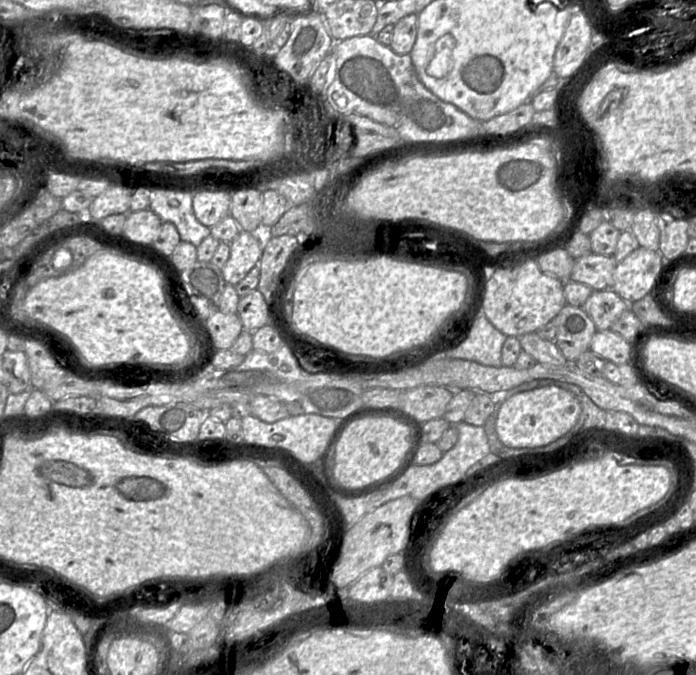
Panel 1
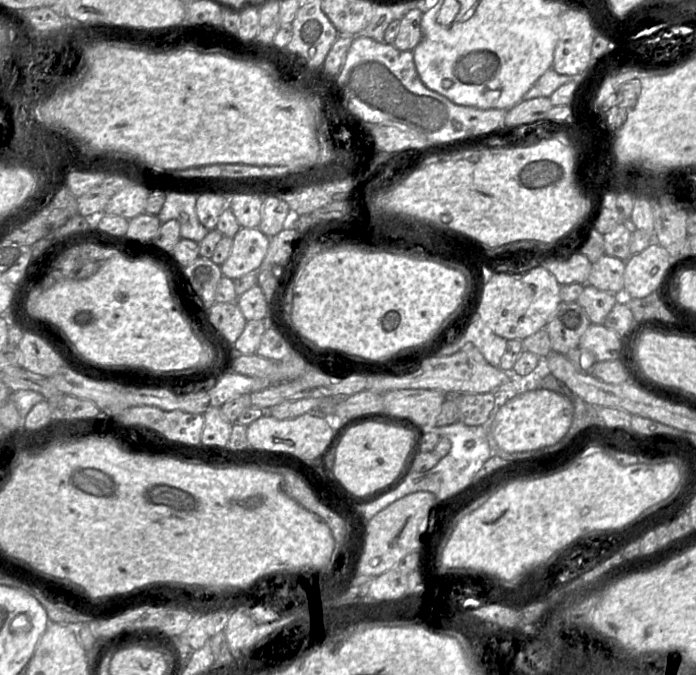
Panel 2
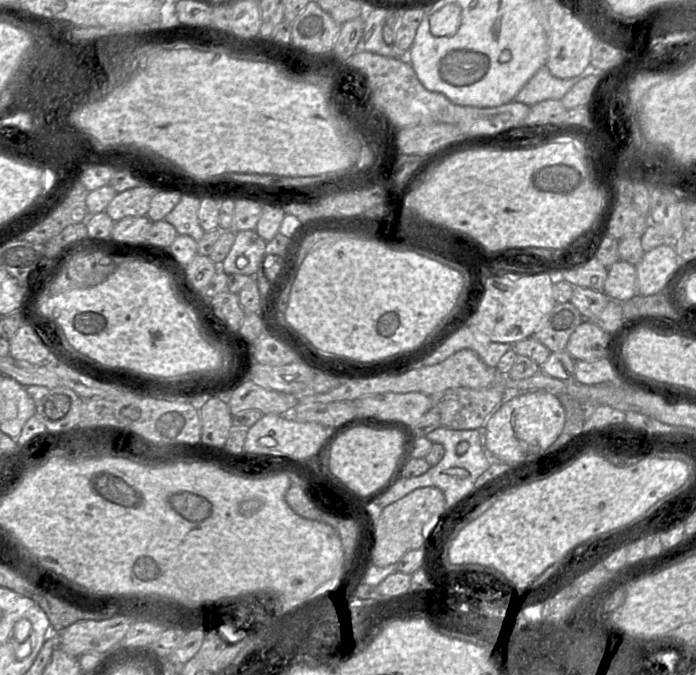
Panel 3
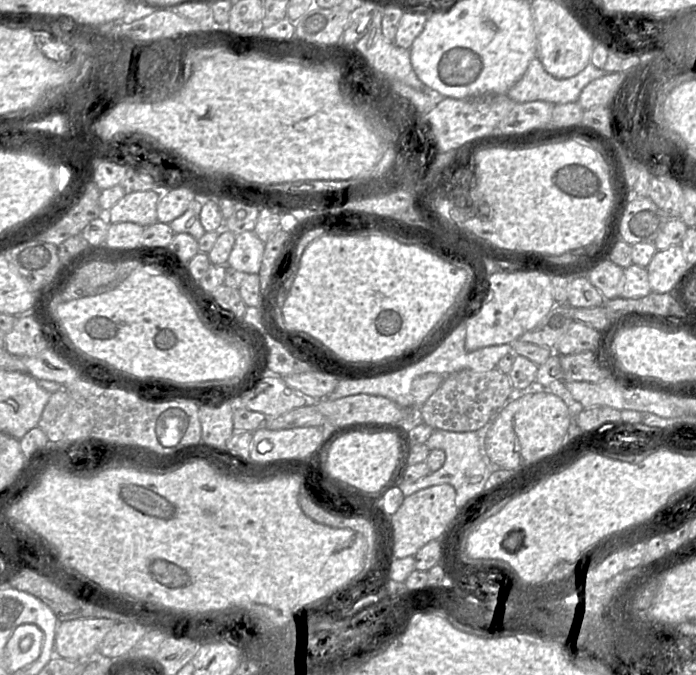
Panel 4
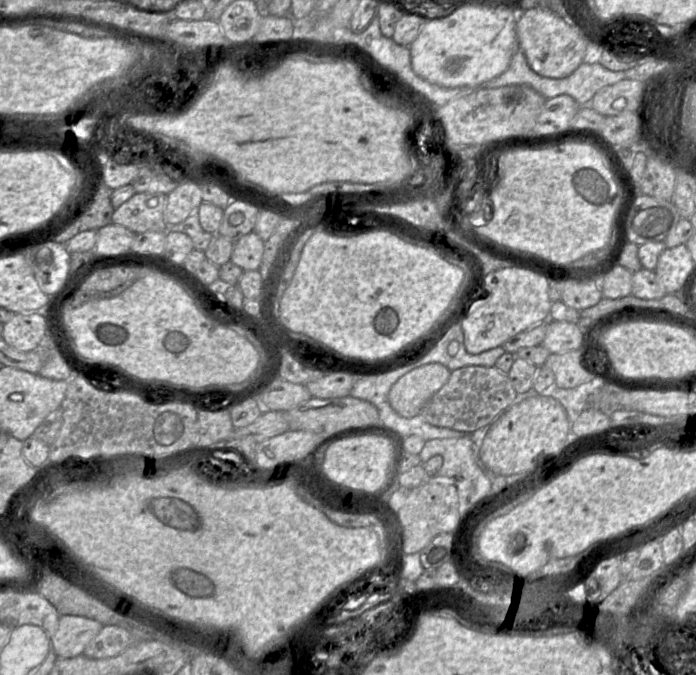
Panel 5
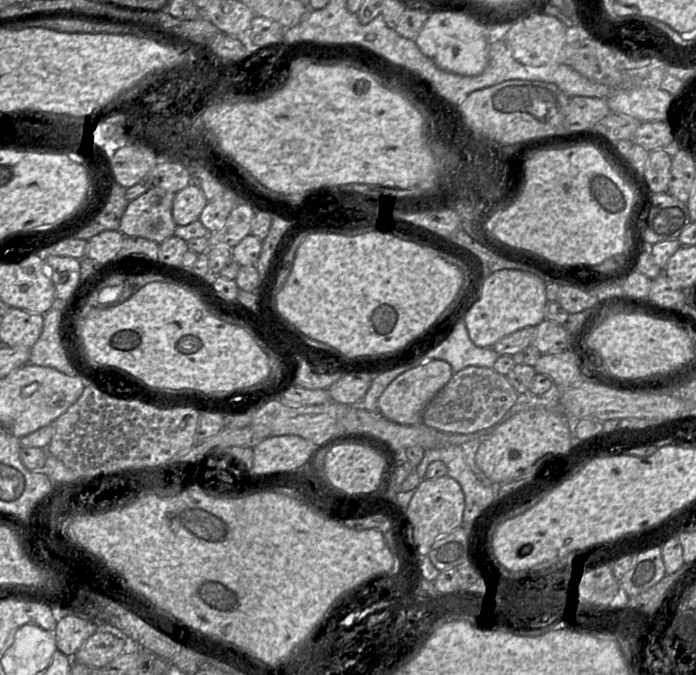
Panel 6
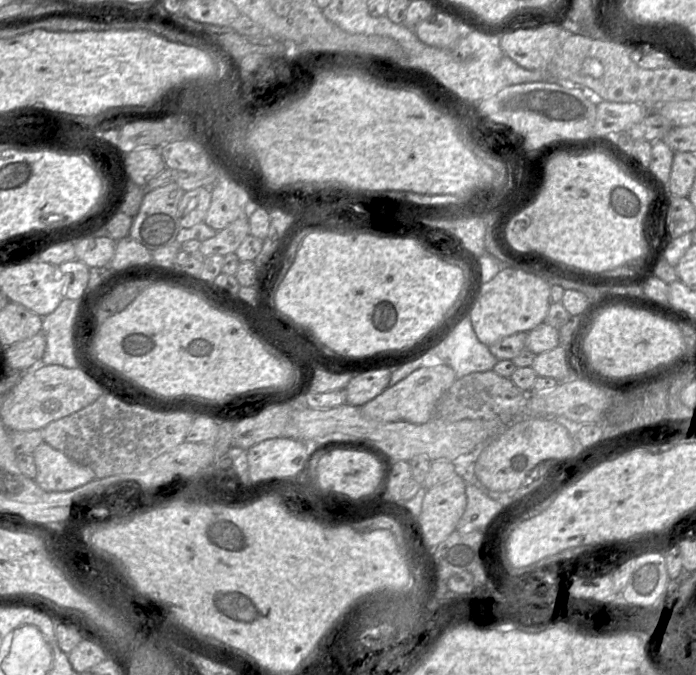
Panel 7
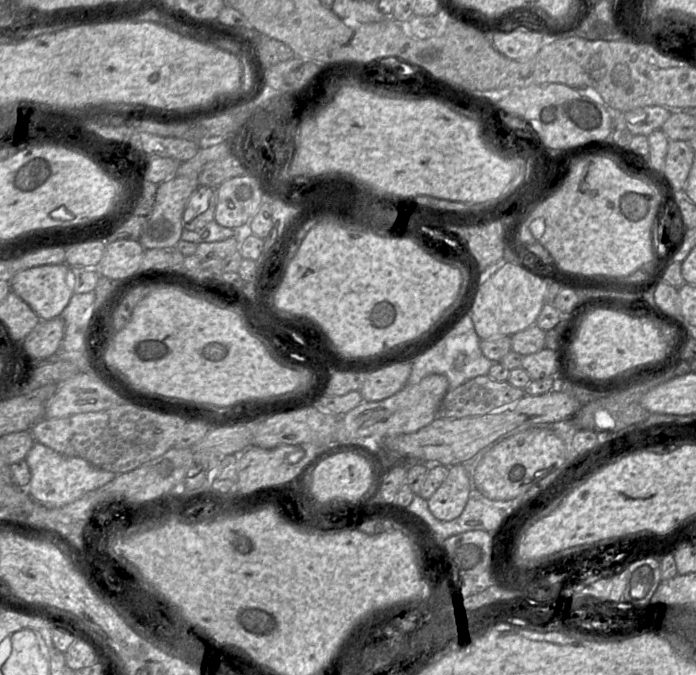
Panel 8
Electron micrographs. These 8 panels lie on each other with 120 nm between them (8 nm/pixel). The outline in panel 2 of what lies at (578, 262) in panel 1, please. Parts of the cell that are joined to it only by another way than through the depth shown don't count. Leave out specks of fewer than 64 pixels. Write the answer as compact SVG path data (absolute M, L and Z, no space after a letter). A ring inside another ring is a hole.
M602 256L592 269L587 284L609 293L623 293L625 262L621 259Z

